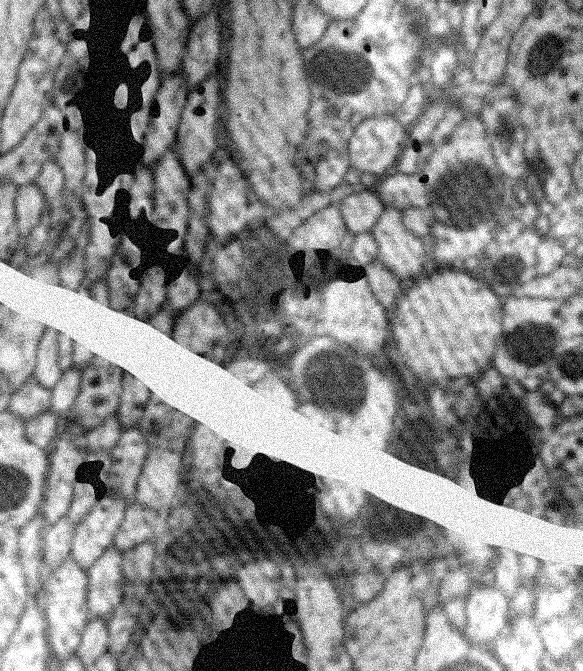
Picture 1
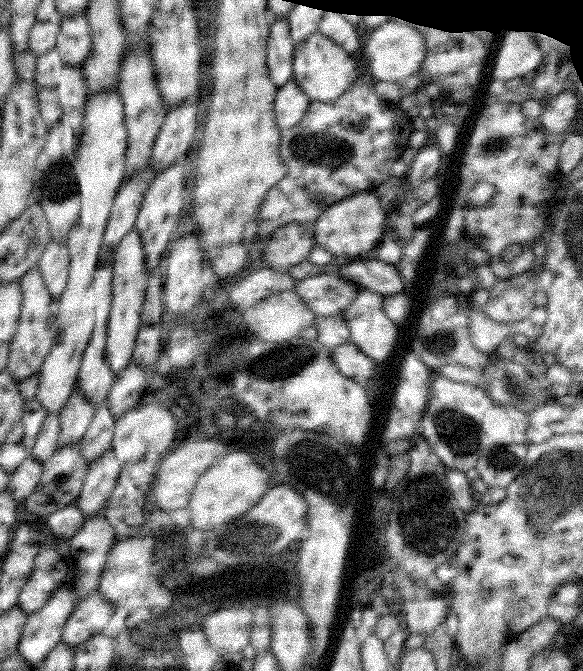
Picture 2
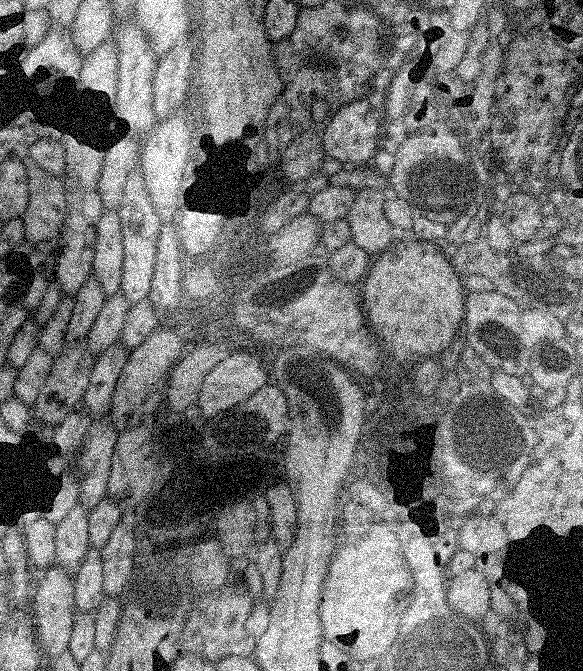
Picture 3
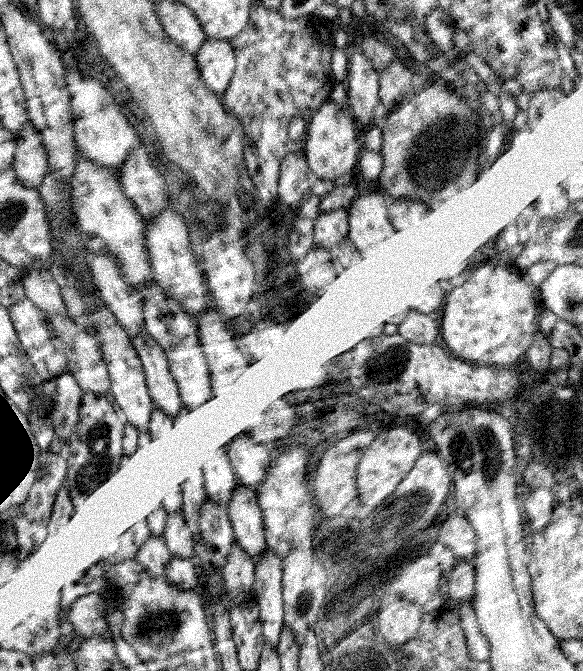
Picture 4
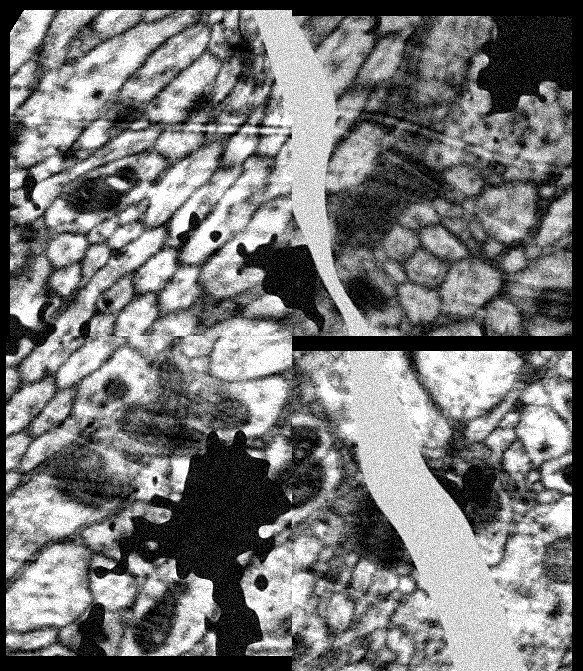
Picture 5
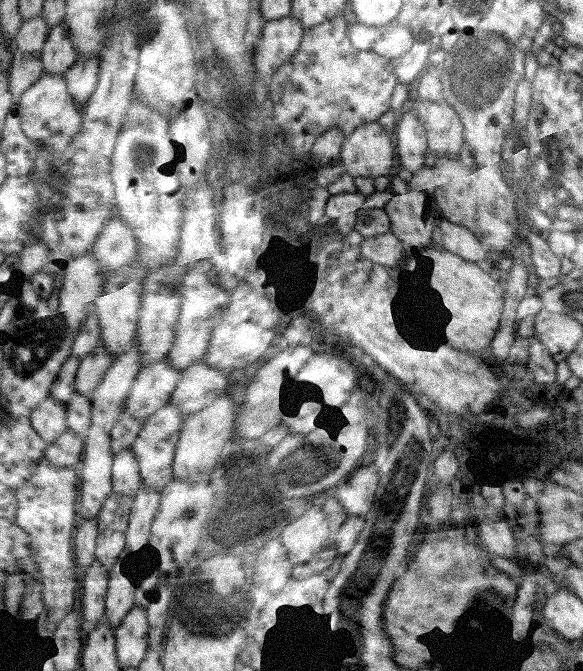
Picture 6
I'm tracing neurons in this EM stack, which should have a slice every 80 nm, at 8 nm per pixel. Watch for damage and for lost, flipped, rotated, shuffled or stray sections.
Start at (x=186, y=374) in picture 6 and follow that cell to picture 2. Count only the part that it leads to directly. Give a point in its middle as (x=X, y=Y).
(x=129, y=386)

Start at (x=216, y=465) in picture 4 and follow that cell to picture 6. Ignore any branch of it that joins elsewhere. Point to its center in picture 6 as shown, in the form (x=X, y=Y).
(x=153, y=390)

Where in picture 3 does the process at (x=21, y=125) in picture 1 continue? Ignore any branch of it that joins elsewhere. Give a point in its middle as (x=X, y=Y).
(x=3, y=43)

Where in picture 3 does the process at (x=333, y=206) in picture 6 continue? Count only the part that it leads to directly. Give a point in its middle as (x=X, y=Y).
(x=335, y=204)

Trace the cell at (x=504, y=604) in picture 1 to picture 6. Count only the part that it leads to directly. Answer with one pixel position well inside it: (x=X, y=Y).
(x=569, y=616)

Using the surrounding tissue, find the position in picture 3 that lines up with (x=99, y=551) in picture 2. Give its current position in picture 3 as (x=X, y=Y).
(x=108, y=437)

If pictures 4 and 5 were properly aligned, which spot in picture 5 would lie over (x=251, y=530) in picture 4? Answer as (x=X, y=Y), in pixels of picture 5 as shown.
(x=141, y=316)

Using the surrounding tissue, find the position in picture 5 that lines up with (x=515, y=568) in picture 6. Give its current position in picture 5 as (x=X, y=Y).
(x=335, y=630)

